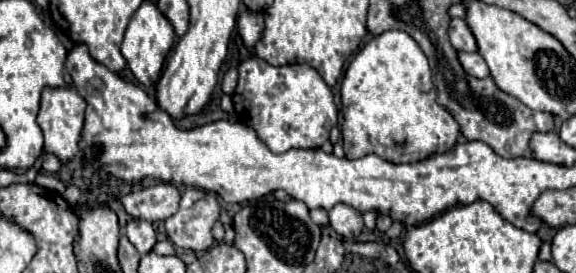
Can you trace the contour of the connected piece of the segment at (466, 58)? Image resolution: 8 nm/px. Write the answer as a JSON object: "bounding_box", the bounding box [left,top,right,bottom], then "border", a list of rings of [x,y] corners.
{"bounding_box":[459,51,489,77],"border":[[[459,51],[459,63],[463,65],[463,69],[473,75],[473,77],[487,77],[489,75],[489,69],[487,69],[487,63],[483,61],[483,57],[479,57],[479,53],[465,53],[465,51]]]}

